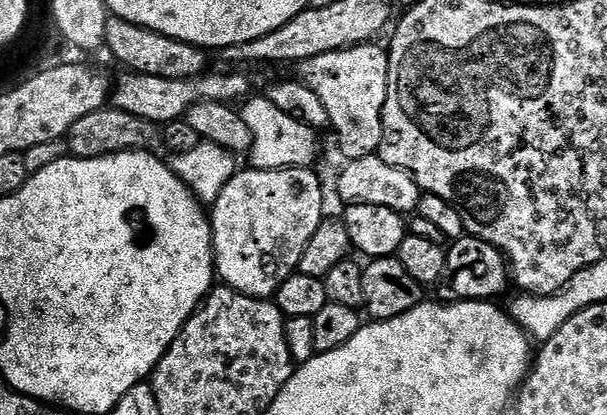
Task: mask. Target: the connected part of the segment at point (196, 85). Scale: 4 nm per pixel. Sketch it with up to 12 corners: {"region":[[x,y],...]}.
{"region":[[126,71],[112,105],[165,127],[201,101],[249,98],[249,79],[207,71],[192,79]]}

